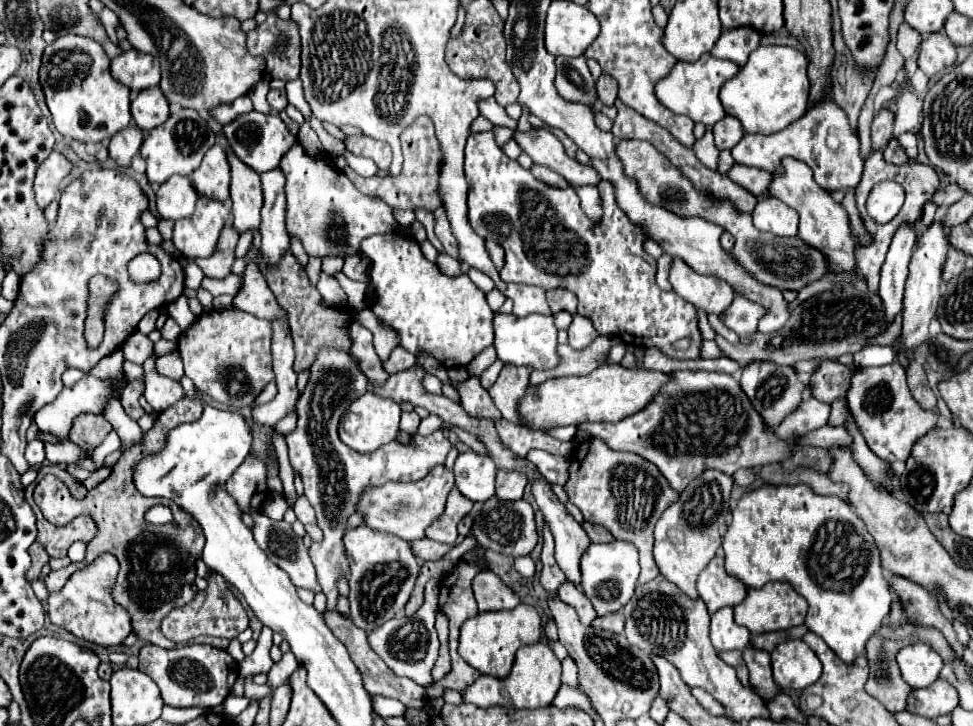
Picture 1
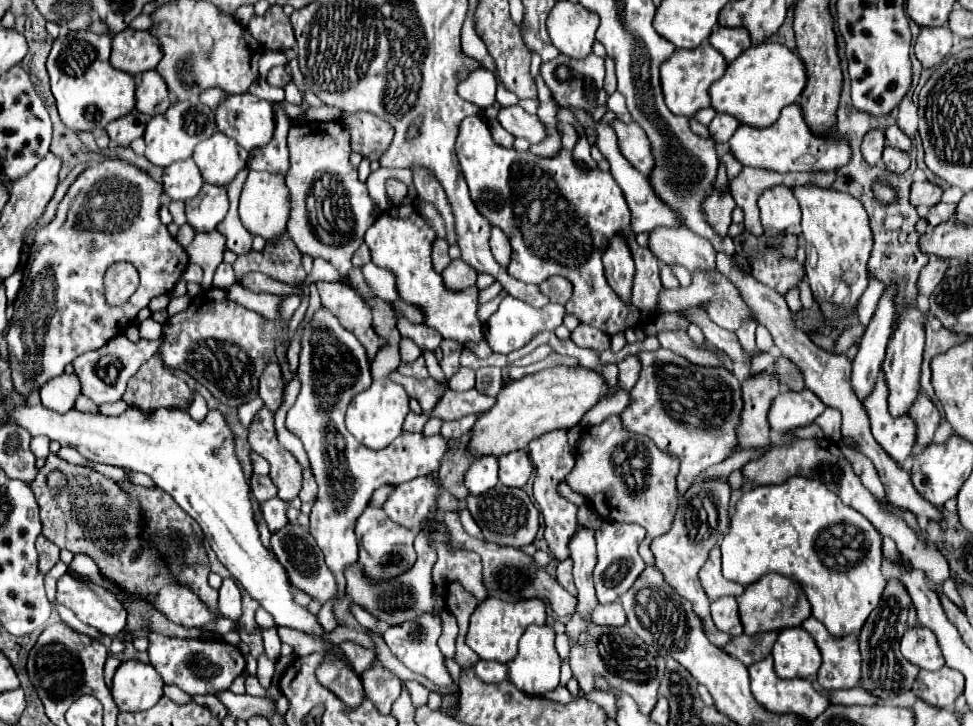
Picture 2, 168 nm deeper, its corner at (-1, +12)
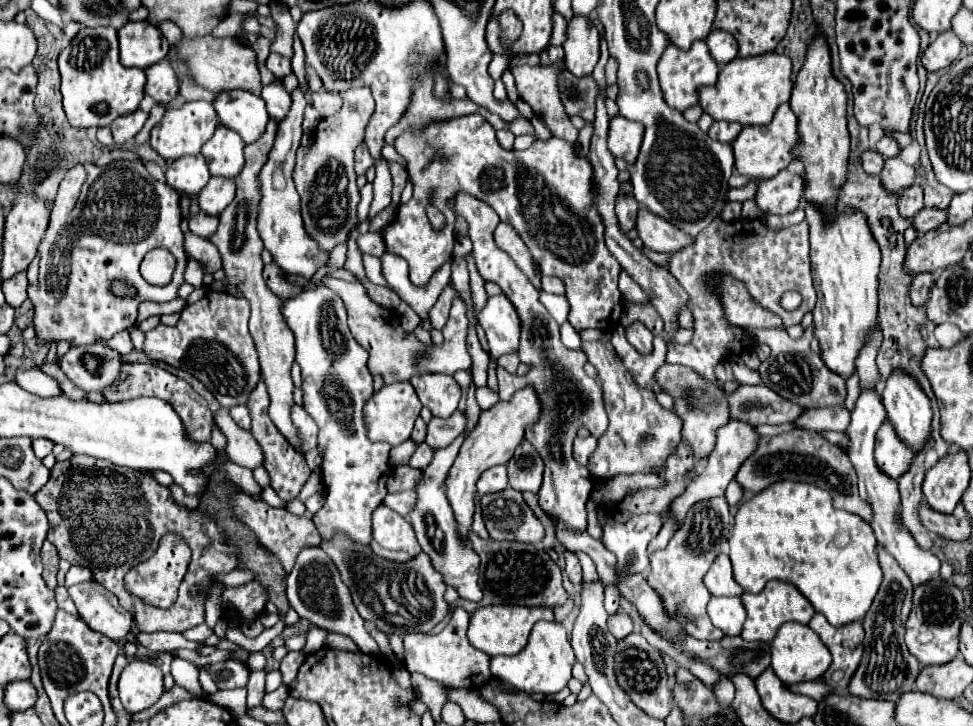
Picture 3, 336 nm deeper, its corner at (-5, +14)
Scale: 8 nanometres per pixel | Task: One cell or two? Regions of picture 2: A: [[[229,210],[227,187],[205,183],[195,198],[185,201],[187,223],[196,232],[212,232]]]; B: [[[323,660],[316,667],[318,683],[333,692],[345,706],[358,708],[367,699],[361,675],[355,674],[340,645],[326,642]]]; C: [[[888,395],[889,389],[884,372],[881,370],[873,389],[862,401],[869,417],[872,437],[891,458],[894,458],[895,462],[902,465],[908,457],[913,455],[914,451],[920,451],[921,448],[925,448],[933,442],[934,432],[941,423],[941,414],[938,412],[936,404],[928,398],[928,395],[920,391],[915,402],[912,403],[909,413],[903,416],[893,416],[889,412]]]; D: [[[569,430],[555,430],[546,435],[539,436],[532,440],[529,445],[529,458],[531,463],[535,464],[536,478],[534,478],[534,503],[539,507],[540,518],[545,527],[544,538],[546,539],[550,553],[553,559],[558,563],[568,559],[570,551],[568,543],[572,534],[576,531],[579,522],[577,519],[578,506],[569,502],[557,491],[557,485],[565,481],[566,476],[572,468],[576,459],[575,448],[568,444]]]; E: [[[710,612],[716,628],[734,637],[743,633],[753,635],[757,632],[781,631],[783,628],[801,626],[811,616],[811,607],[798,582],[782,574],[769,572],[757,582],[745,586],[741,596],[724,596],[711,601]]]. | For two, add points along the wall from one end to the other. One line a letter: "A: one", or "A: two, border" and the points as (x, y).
A: one
B: one
C: two, border (909, 413), (916, 424), (915, 450)
D: one
E: two, border (735, 597), (739, 619), (744, 632)

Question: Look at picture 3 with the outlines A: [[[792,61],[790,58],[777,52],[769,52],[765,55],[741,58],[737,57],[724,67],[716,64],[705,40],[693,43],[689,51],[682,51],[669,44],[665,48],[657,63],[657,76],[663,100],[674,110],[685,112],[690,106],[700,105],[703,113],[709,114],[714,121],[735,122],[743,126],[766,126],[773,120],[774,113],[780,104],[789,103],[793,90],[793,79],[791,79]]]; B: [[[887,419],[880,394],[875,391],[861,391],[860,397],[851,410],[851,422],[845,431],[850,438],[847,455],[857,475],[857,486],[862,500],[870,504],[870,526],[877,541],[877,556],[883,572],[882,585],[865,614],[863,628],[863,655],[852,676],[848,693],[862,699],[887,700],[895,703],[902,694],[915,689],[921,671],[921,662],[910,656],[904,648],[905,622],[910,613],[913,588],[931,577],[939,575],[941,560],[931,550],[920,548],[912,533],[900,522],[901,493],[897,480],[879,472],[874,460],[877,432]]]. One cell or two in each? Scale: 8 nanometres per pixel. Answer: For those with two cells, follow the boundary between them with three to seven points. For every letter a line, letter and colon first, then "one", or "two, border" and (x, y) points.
A: two, border (721, 67), (717, 73), (716, 80), (711, 85), (703, 85), (697, 90), (698, 104)
B: two, border (877, 544), (879, 543), (895, 559), (914, 586)

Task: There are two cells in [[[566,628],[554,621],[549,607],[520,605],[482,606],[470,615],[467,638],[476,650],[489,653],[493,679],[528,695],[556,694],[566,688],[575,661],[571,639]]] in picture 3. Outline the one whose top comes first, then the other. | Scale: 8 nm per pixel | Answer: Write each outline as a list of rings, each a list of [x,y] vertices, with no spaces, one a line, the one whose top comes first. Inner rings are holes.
[[[491,605],[482,606],[470,615],[467,638],[476,650],[489,653],[493,657],[498,654],[515,654],[524,650],[528,643],[528,637],[534,624],[539,621],[554,621],[554,612],[549,607],[529,607],[520,605]]]
[[[539,621],[532,627],[527,646],[520,653],[491,657],[490,670],[493,679],[499,679],[502,685],[508,684],[517,691],[527,692],[528,695],[539,693],[547,697],[560,692],[573,678],[575,655],[568,634],[559,622]]]

